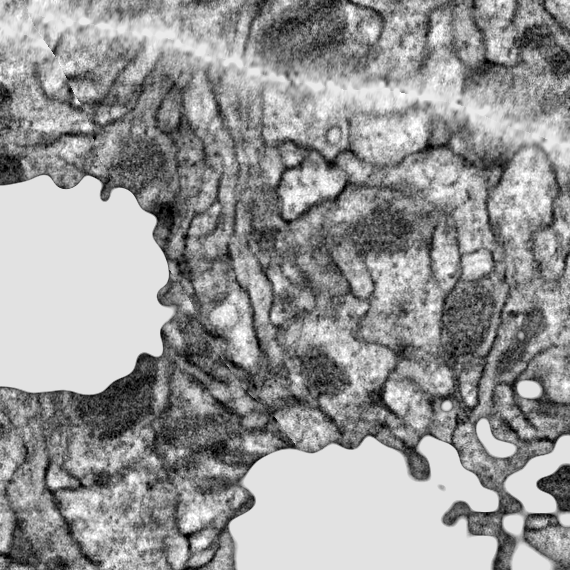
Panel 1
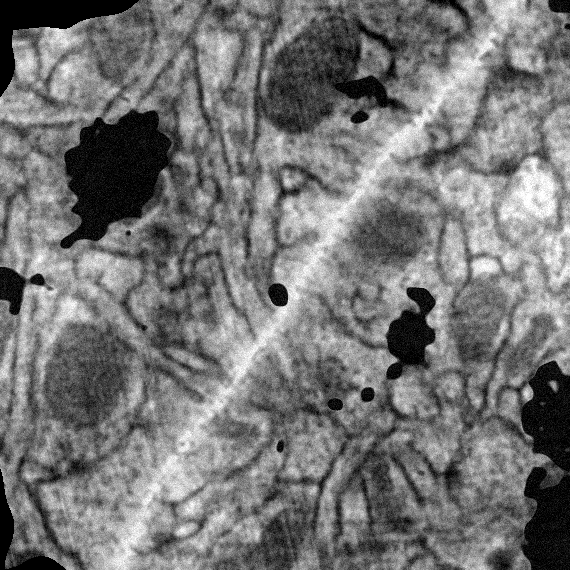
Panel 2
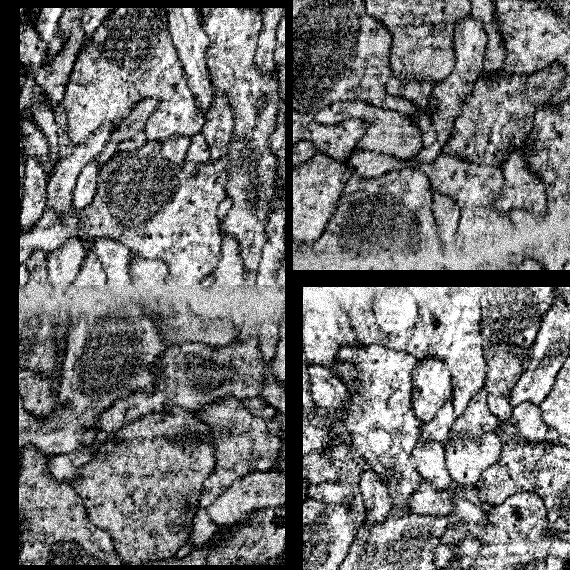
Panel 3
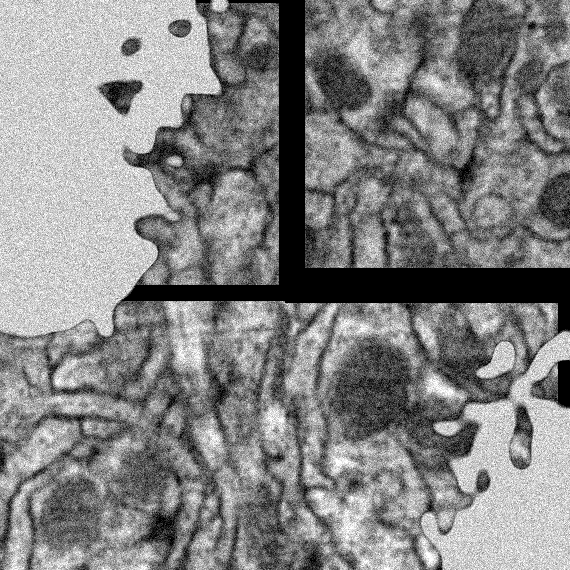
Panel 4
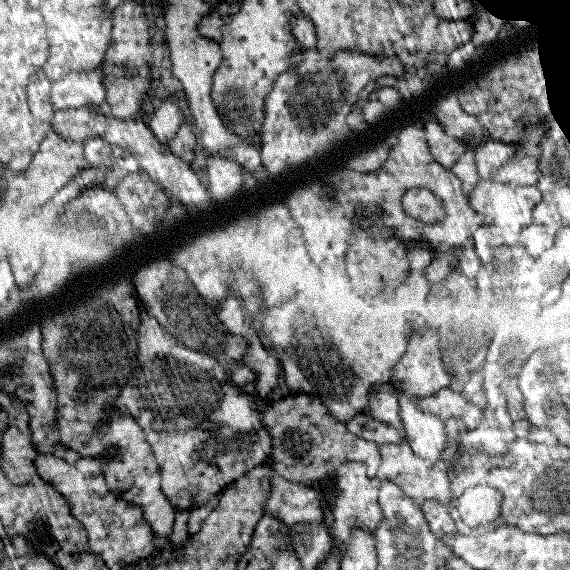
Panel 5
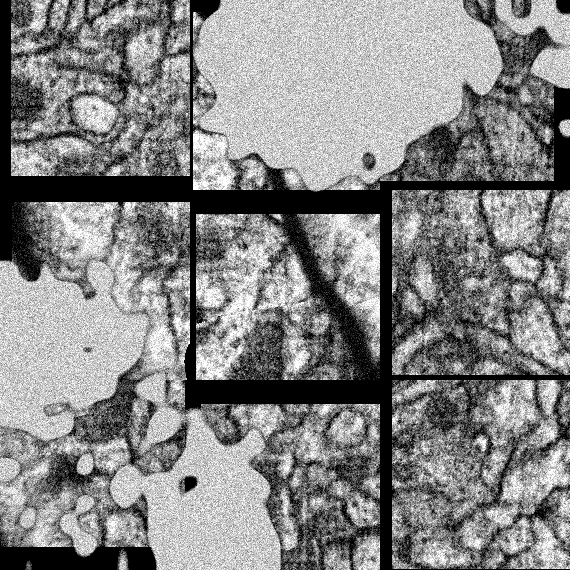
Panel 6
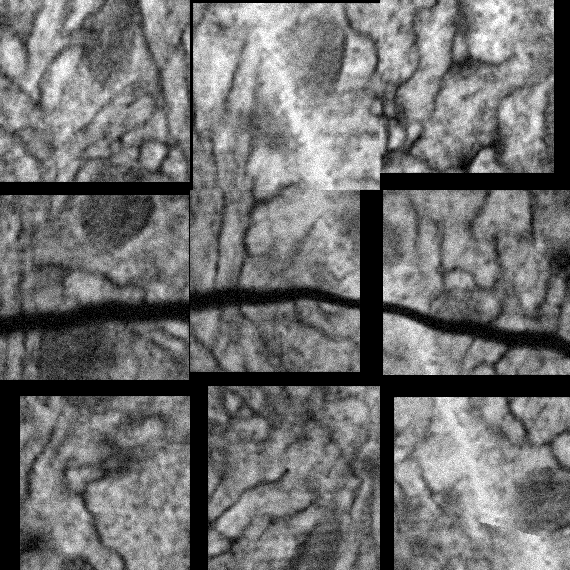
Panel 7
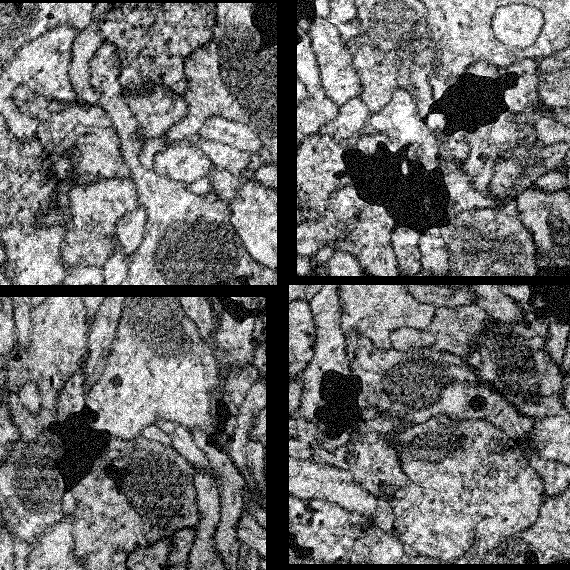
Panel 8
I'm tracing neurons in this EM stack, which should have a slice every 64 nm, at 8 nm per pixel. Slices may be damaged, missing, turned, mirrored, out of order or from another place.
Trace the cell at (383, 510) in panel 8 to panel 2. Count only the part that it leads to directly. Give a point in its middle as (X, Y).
(184, 529)

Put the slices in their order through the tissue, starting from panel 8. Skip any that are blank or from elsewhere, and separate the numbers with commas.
8, 3, 7, 2, 1, 4, 5, 6

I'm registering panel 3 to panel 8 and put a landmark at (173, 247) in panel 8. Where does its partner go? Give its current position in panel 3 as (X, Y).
(401, 224)

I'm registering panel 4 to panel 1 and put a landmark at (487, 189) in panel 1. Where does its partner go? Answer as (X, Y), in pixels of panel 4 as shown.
(197, 206)

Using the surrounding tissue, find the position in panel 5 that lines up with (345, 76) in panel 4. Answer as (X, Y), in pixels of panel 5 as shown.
(330, 367)

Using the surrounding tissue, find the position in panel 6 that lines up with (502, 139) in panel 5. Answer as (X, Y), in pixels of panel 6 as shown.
(456, 525)

